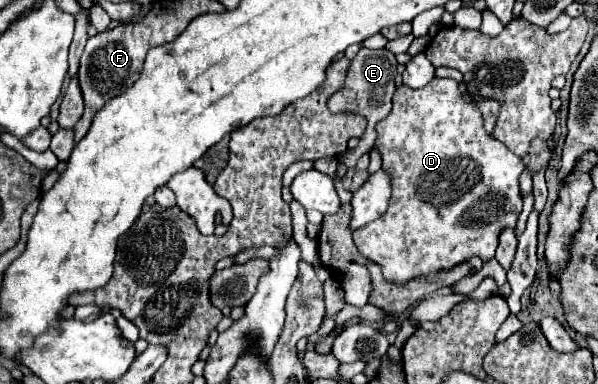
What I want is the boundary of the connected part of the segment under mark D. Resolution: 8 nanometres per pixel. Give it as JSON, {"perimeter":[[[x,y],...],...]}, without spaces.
{"perimeter":[[[433,78],[427,86],[423,88],[409,88],[405,84],[397,86],[395,94],[393,94],[393,108],[389,112],[387,118],[383,118],[377,126],[377,140],[373,144],[375,150],[379,150],[381,154],[381,160],[383,160],[383,170],[389,174],[391,178],[391,200],[389,200],[389,208],[385,210],[385,214],[377,220],[373,220],[371,224],[359,228],[353,232],[353,242],[355,246],[359,248],[359,252],[373,260],[375,264],[381,266],[381,272],[383,272],[383,278],[391,284],[405,284],[413,278],[425,278],[429,274],[437,274],[441,270],[449,270],[461,262],[467,262],[471,260],[473,256],[481,258],[483,262],[489,262],[493,256],[495,256],[495,248],[499,244],[499,234],[505,230],[505,228],[515,228],[517,224],[517,218],[521,214],[521,188],[519,188],[519,174],[525,170],[525,164],[519,156],[515,156],[505,144],[499,144],[499,140],[495,140],[491,134],[485,132],[483,128],[483,116],[481,112],[461,96],[459,92],[459,84],[455,80],[449,80],[449,78]]]}

